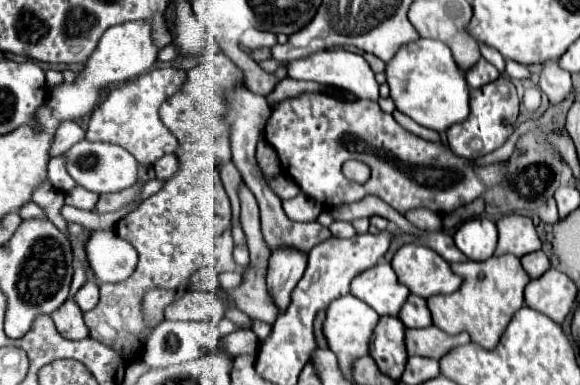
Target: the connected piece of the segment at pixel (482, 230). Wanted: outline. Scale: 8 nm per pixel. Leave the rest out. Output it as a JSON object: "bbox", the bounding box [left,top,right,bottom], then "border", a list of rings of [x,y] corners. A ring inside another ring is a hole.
{"bbox":[453,218,497,260],"border":[[[473,218],[459,226],[453,240],[469,260],[487,260],[497,246],[497,226],[487,218]]]}

